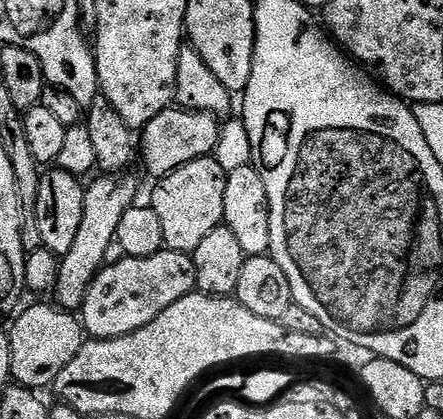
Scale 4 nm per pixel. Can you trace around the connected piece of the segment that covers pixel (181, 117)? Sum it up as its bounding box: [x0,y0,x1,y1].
[140,107,219,179]

